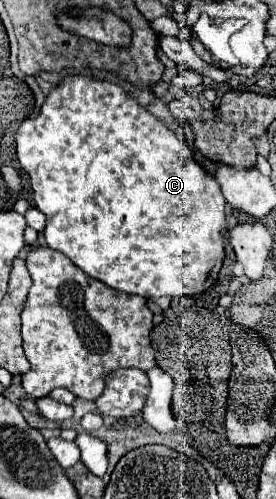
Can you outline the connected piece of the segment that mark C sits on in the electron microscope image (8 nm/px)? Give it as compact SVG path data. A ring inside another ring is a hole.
M65 76L63 82L57 84L45 98L39 116L24 120L17 130L19 164L29 174L35 208L39 208L47 216L47 226L43 232L47 246L65 254L87 276L107 284L113 290L152 299L163 311L169 308L172 298L194 296L211 288L215 280L209 280L209 274L215 266L223 266L225 258L225 198L221 196L221 188L213 180L213 176L195 160L195 150L197 148L189 148L163 120L155 118L149 110L145 110L133 94L129 94L115 82L99 80L93 76Z

